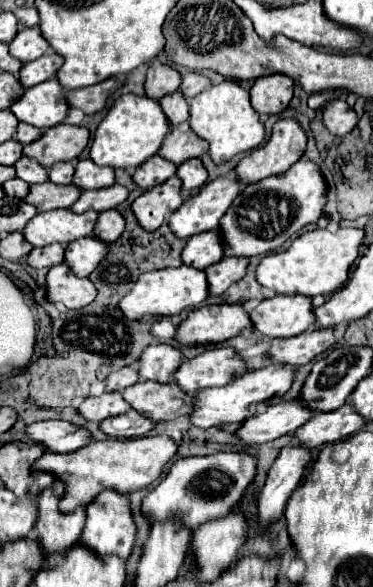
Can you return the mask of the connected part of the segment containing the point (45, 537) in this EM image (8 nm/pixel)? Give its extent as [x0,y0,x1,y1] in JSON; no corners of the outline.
[35,482,85,556]

